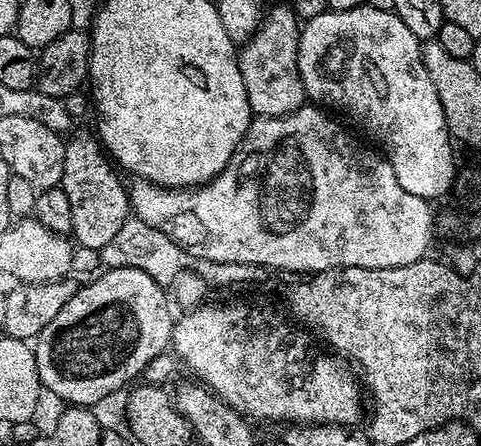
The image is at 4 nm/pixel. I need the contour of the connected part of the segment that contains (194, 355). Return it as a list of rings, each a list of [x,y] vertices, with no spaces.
[[[253,298],[250,302],[229,302],[226,306],[209,305],[202,304],[200,306],[194,306],[188,312],[182,313],[185,314],[182,318],[180,315],[174,321],[171,350],[183,363],[184,369],[186,366],[194,374],[192,377],[198,383],[204,384],[208,389],[212,390],[217,397],[224,400],[225,405],[235,408],[237,414],[243,415],[246,420],[252,420],[254,423],[281,422],[280,424],[316,424],[318,422],[333,422],[337,426],[347,427],[352,427],[356,423],[353,421],[361,414],[361,398],[363,402],[363,387],[358,375],[338,355],[332,352],[324,352],[325,354],[321,354],[322,347],[315,341],[314,335],[308,329],[298,325],[296,321],[291,320],[290,315],[282,307],[281,311],[275,303],[264,302],[261,298]]]

